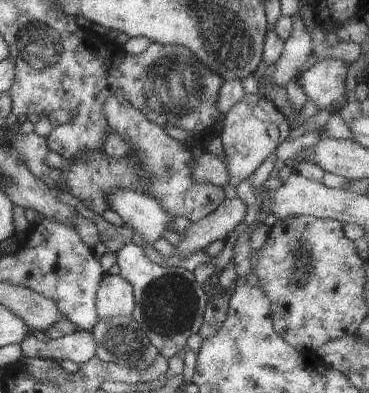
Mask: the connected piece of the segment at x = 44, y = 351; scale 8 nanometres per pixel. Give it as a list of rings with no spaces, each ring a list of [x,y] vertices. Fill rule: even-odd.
[[[92,331],[74,332],[50,341],[40,341],[30,333],[21,348],[29,358],[50,358],[58,362],[71,359],[81,366],[96,355],[96,342]]]

